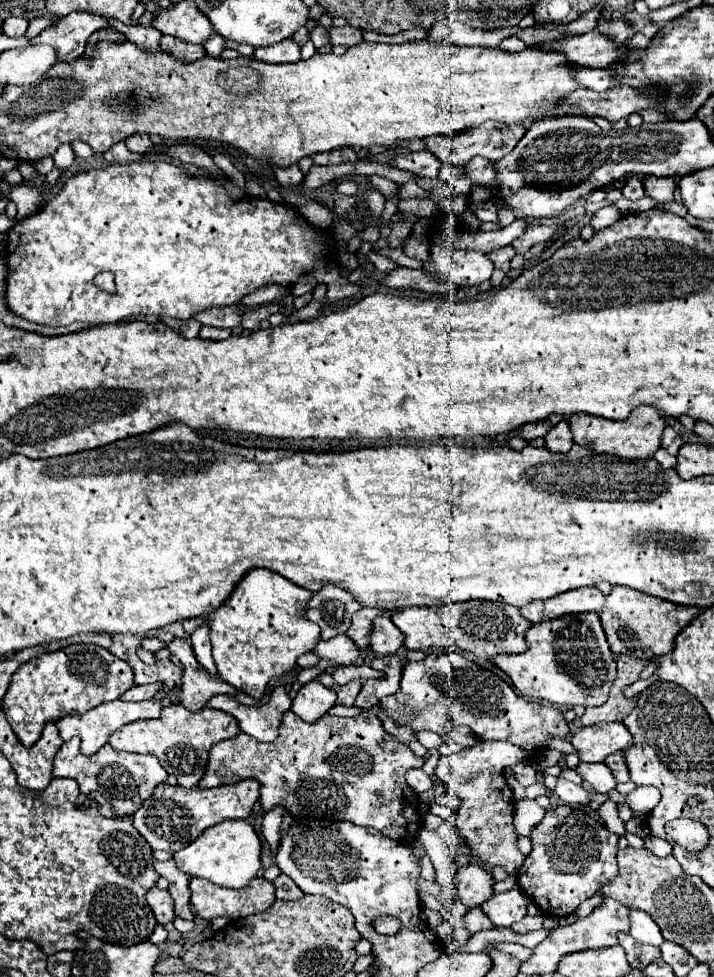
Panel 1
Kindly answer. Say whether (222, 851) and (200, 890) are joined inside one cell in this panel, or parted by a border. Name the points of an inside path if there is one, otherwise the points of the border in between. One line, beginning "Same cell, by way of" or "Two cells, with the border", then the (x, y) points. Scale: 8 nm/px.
Two cells, with the border (190, 876), (195, 876), (201, 878), (202, 880), (210, 881), (215, 885), (231, 889), (240, 889), (246, 887), (251, 882), (251, 879), (257, 876)

